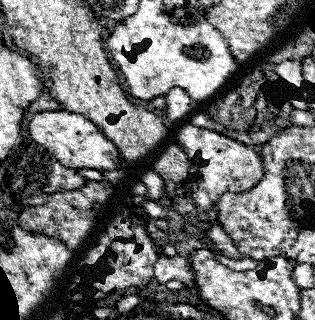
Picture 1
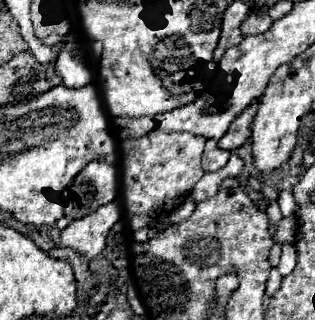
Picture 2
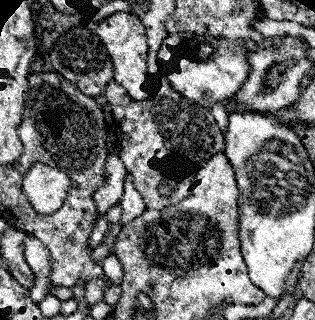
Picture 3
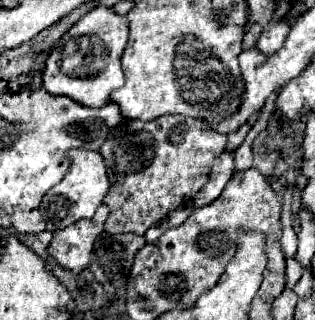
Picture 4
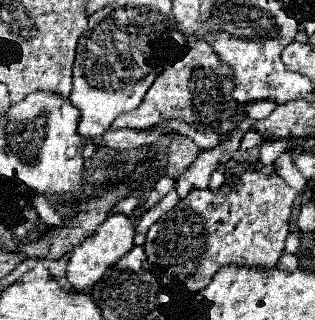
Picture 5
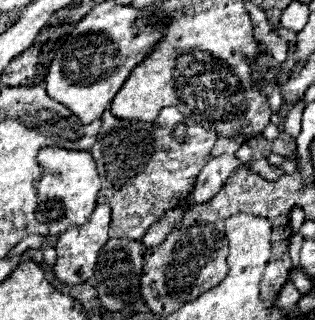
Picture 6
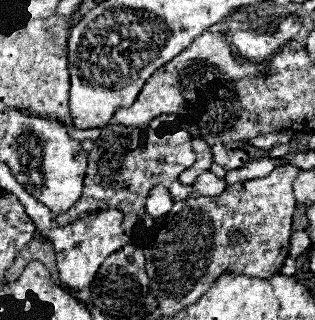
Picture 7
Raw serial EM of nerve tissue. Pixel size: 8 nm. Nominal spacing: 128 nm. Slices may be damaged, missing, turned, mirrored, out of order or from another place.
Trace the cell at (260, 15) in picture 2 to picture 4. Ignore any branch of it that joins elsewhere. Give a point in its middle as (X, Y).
(274, 38)

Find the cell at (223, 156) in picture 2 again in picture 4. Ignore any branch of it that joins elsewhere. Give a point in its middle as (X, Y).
(222, 171)

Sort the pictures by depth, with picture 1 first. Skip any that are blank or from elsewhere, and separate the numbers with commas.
1, 5, 7, 3, 6, 4, 2

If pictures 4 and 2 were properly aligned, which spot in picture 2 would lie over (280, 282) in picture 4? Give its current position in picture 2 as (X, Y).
(264, 286)

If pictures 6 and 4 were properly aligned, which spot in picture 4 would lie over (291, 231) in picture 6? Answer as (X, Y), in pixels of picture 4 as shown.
(289, 235)

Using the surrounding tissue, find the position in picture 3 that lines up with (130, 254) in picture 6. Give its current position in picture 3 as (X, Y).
(98, 82)

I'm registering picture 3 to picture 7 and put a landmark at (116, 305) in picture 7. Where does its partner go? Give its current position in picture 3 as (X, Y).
(62, 43)

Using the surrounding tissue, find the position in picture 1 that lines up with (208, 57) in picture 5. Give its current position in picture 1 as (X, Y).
(259, 180)

